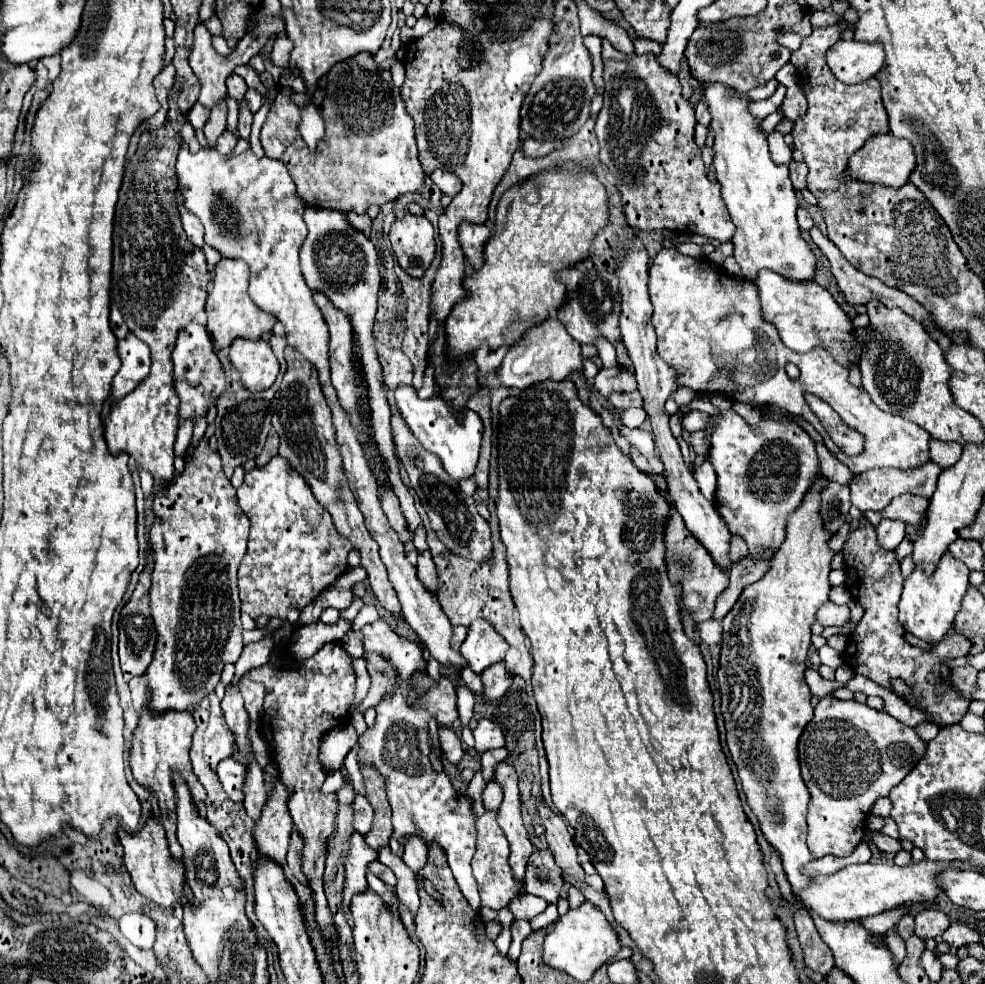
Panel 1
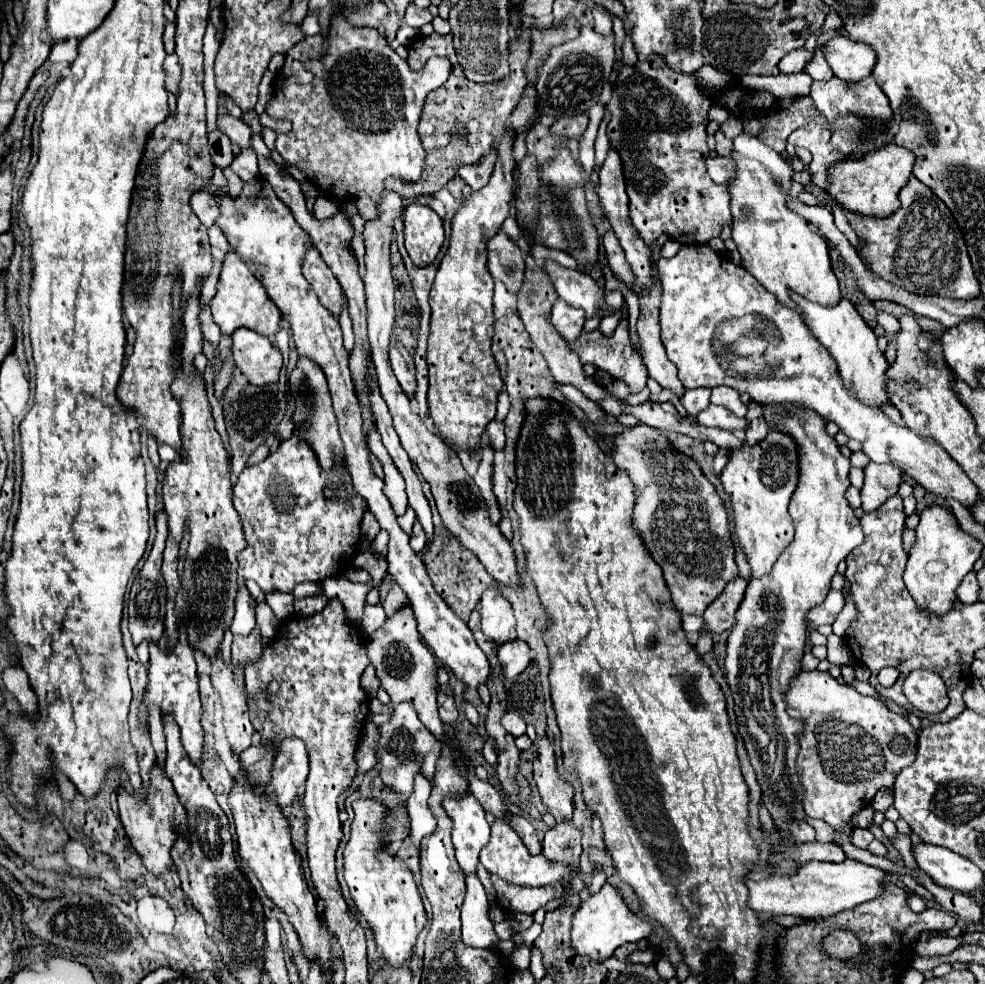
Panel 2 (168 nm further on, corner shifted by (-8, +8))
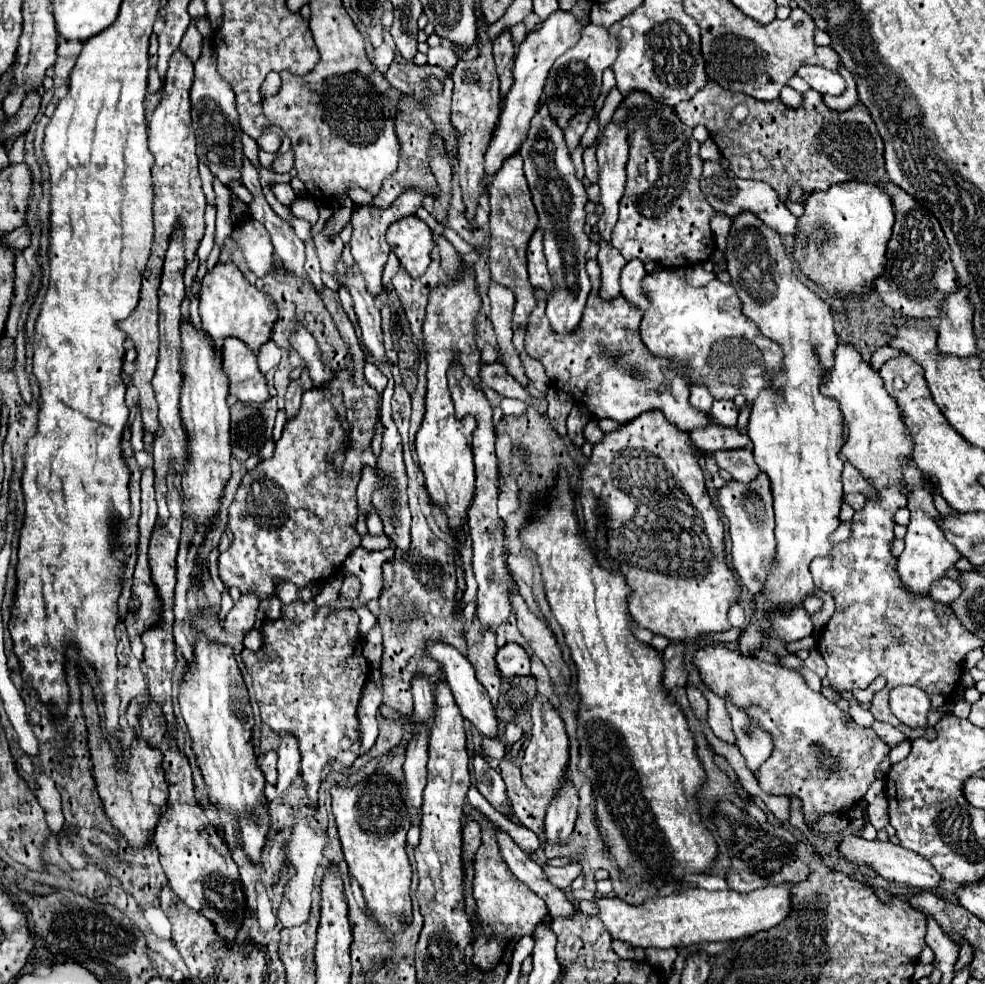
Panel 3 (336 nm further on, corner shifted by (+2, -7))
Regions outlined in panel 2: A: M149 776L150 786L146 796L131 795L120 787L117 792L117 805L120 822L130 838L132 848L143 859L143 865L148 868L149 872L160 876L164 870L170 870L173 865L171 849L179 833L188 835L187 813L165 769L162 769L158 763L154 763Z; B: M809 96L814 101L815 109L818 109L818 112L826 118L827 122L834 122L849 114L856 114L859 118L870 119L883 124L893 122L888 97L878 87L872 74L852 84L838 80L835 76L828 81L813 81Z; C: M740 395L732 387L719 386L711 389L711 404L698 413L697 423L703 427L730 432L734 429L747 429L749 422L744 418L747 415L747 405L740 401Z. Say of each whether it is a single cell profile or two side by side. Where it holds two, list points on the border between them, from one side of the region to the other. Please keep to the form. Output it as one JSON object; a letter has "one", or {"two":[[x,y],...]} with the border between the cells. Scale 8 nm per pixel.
{"A":"one","B":"one","C":{"two":[[711,404],[724,406],[743,418]]}}

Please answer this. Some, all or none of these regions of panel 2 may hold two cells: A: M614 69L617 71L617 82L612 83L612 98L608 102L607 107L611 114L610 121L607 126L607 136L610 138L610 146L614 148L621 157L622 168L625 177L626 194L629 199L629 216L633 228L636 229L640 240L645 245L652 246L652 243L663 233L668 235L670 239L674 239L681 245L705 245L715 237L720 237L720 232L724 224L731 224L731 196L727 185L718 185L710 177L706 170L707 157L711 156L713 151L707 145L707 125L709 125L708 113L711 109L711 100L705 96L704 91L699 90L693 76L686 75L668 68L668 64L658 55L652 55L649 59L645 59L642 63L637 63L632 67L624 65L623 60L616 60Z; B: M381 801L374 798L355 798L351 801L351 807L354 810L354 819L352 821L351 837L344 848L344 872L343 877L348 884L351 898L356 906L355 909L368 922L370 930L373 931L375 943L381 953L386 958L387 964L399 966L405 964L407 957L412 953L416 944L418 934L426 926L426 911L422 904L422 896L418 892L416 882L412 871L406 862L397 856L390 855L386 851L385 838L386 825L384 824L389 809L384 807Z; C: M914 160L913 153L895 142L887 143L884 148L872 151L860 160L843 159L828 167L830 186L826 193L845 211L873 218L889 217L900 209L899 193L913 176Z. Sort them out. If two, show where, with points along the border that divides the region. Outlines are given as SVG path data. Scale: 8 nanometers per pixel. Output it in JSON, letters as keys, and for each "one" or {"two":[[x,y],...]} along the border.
{"A":"one","B":"one","C":"one"}

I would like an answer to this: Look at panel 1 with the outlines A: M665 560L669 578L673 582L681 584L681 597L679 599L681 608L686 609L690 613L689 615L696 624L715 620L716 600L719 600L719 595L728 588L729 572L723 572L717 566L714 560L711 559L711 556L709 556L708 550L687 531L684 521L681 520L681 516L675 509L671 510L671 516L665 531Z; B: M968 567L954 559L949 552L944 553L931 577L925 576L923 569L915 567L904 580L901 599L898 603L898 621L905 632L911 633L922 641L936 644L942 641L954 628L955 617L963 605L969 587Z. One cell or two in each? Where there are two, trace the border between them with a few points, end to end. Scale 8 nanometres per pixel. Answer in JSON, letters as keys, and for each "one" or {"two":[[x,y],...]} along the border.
{"A":"one","B":"one"}

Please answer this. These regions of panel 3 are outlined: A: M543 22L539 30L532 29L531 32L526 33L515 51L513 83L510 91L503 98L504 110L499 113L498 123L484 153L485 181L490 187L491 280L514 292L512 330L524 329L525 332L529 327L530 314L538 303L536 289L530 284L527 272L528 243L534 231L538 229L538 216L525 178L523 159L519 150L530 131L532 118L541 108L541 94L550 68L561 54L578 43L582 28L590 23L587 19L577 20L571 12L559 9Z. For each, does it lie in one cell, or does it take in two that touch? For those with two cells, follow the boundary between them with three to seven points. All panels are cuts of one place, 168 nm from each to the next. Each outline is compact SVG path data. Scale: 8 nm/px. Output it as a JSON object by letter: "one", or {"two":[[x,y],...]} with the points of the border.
{"A":{"two":[[518,153],[511,155],[489,179],[489,182]]}}

